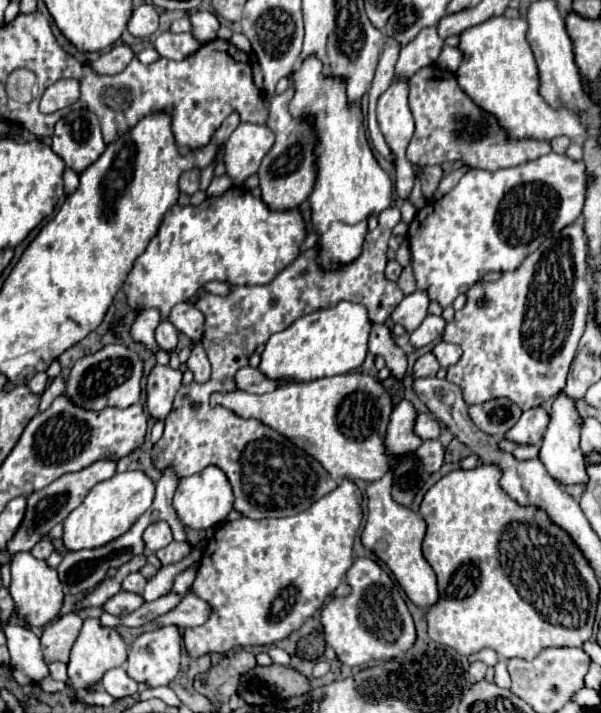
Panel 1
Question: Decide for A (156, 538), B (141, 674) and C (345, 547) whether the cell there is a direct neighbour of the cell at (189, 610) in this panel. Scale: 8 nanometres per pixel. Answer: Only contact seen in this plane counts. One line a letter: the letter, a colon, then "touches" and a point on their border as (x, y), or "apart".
A: apart
B: touches (168, 625)
C: touches (206, 604)

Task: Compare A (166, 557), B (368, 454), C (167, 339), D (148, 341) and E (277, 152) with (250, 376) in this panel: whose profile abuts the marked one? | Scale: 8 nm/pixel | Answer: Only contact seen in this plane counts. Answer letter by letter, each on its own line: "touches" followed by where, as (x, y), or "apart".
A: apart
B: touches (263, 392)
C: apart
D: apart
E: apart

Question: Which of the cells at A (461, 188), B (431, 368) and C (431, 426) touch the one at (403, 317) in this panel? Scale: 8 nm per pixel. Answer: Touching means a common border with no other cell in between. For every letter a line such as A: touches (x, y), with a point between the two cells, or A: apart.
A: touches (426, 293)
B: apart
C: apart

